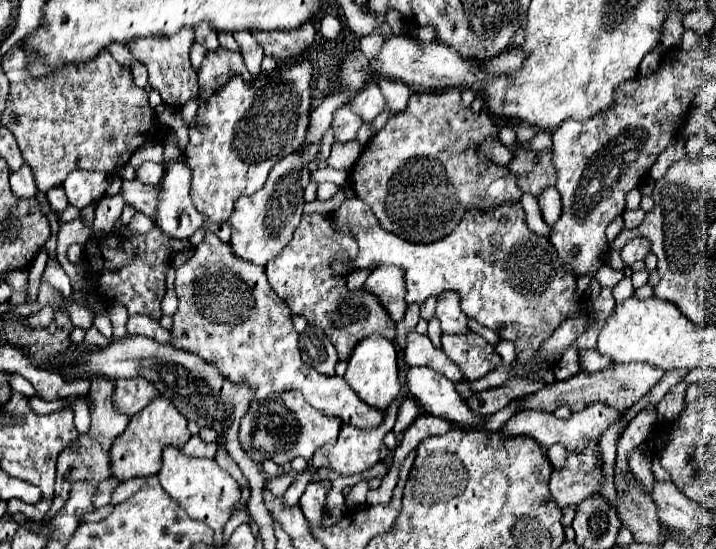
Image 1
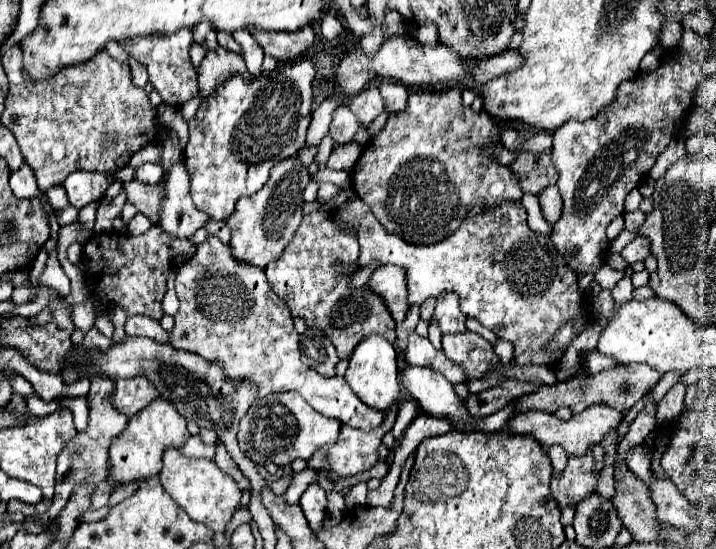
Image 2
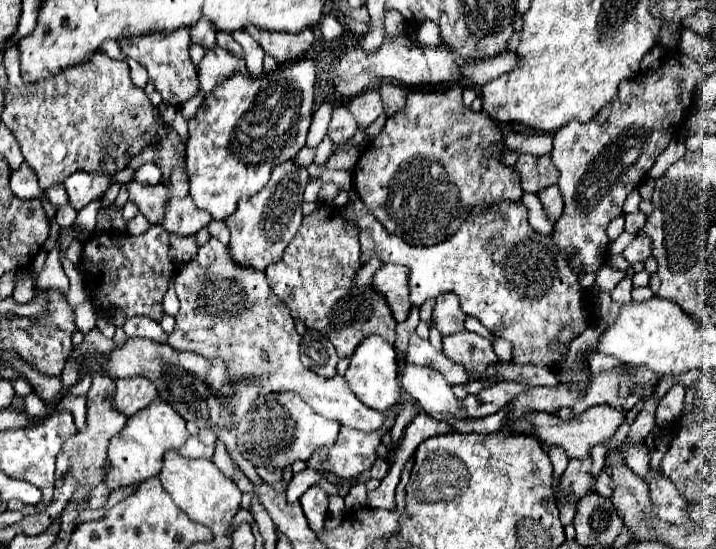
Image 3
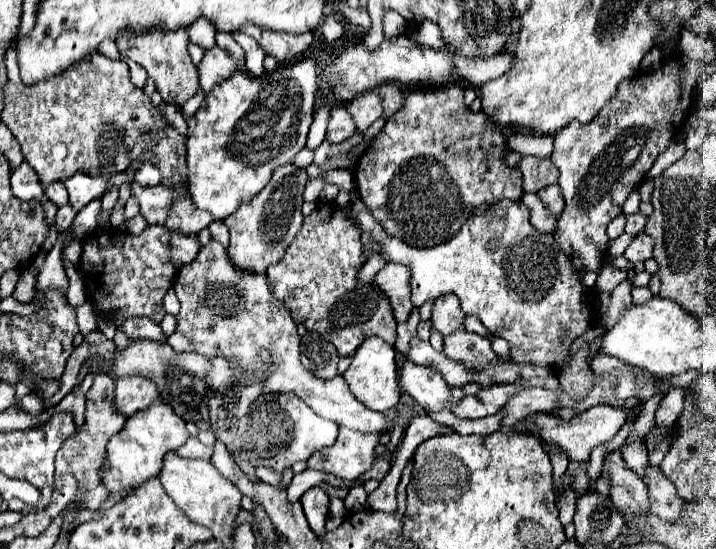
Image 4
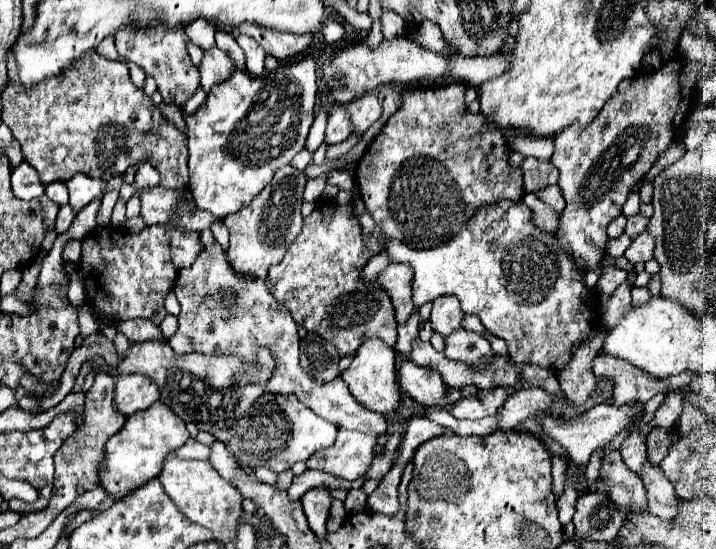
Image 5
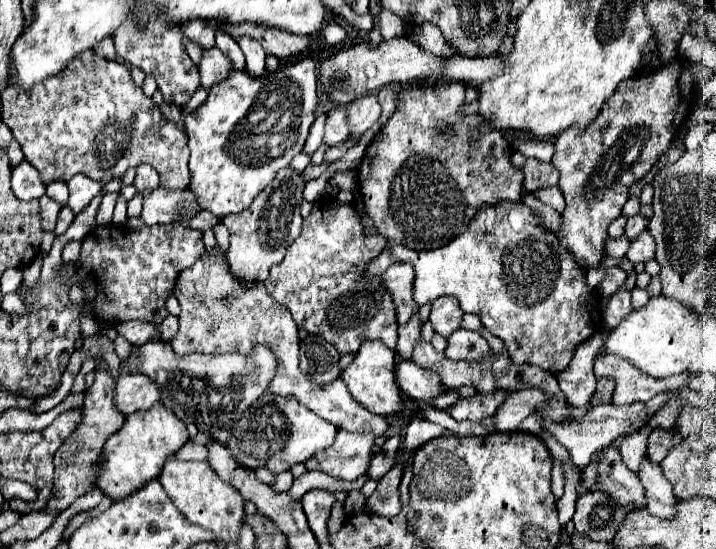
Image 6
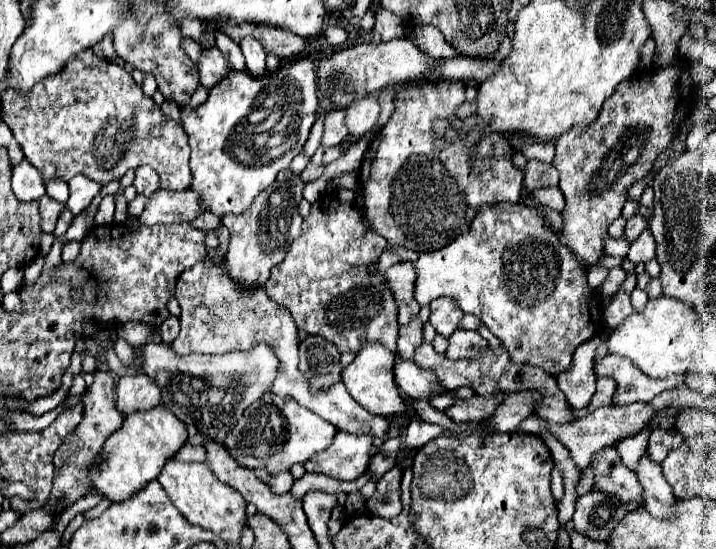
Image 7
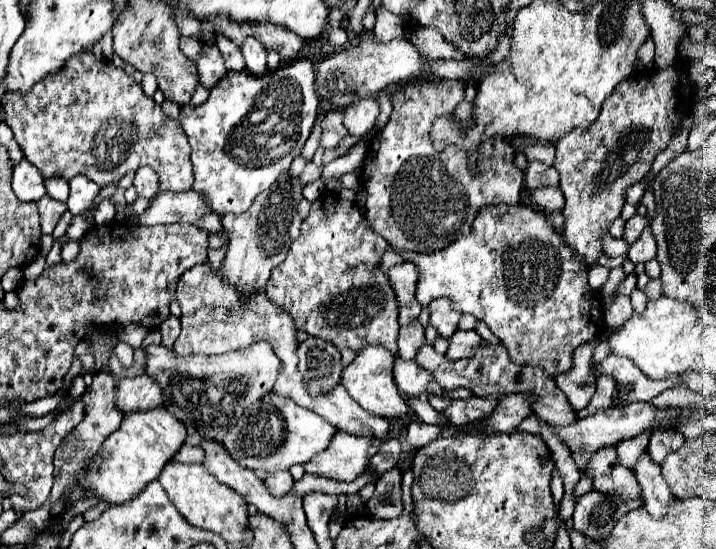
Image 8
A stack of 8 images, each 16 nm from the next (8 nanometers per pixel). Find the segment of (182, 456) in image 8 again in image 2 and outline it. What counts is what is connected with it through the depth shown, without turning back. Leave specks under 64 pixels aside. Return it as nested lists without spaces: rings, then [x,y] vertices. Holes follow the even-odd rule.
[[[192,436],[182,448],[180,454],[184,456],[192,456],[192,458],[212,458],[214,456],[214,446],[206,446],[202,444],[202,440],[198,436]]]

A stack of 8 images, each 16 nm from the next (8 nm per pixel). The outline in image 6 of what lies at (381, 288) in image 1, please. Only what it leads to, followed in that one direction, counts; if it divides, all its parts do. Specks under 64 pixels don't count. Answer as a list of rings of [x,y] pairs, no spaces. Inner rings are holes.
[[[392,264],[384,274],[382,282],[390,290],[396,310],[398,310],[398,324],[406,324],[410,316],[418,312],[418,304],[412,300],[412,280],[414,280],[412,264]]]

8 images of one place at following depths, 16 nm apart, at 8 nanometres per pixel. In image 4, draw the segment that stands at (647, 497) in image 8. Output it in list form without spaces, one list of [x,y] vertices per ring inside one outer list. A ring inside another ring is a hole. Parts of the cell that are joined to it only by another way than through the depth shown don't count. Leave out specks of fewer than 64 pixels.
[[[650,464],[644,470],[642,476],[646,488],[648,488],[648,500],[650,500],[650,514],[668,520],[668,522],[676,522],[680,520],[682,514],[682,504],[684,500],[676,494],[674,484],[662,474],[660,468],[652,468]]]

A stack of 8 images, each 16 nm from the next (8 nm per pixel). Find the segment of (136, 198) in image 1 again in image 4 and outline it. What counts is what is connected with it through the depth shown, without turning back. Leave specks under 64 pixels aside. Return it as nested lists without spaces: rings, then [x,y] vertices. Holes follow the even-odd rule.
[[[136,182],[132,186],[132,196],[140,200],[140,212],[148,224],[164,224],[164,212],[168,212],[168,188],[152,186],[142,188]]]

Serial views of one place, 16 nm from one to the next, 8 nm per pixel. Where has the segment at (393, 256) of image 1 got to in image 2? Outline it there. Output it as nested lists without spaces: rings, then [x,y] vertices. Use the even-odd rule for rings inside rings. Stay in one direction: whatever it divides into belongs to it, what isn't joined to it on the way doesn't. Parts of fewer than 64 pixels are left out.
[[[348,200],[336,212],[340,222],[346,228],[354,228],[360,242],[360,258],[358,266],[366,266],[372,260],[380,264],[398,264],[408,270],[408,302],[422,304],[428,298],[436,298],[442,292],[456,292],[460,296],[460,304],[466,316],[480,320],[486,328],[490,328],[498,338],[504,338],[514,344],[514,362],[516,364],[558,364],[562,354],[548,352],[546,344],[554,338],[554,334],[568,322],[574,322],[574,328],[580,332],[586,328],[582,322],[590,316],[590,298],[578,292],[578,276],[566,264],[550,236],[540,236],[530,230],[526,222],[526,208],[520,202],[504,202],[492,208],[474,208],[460,228],[448,236],[446,240],[432,246],[414,246],[406,244],[402,238],[384,232],[380,222],[374,218],[370,208],[360,200]]]

